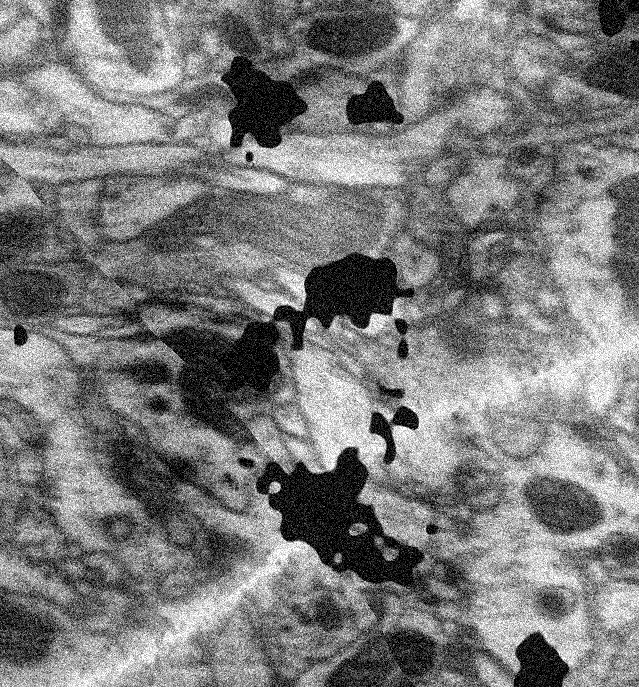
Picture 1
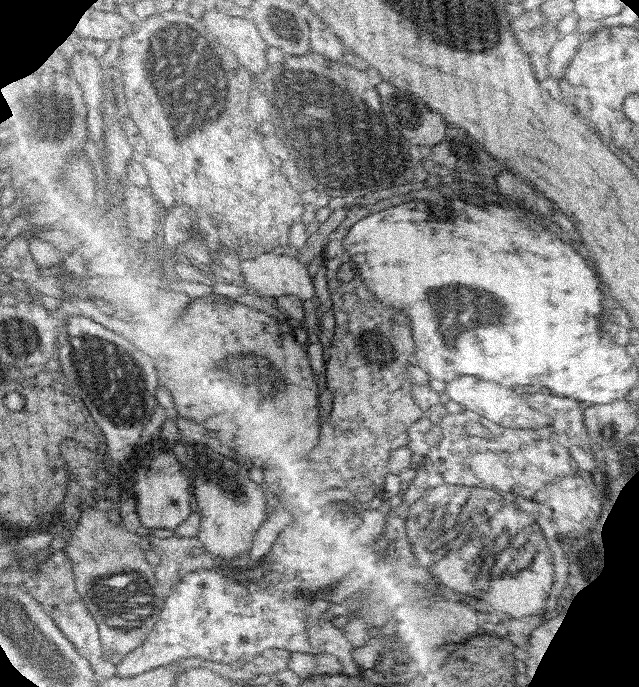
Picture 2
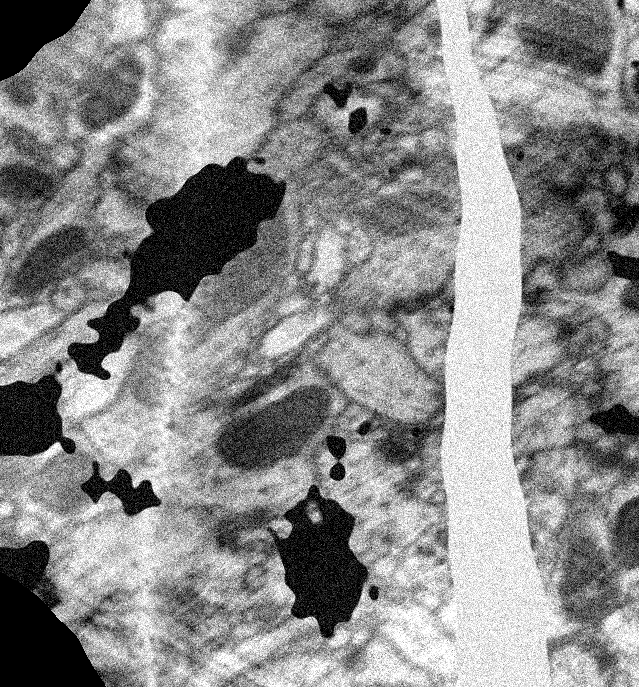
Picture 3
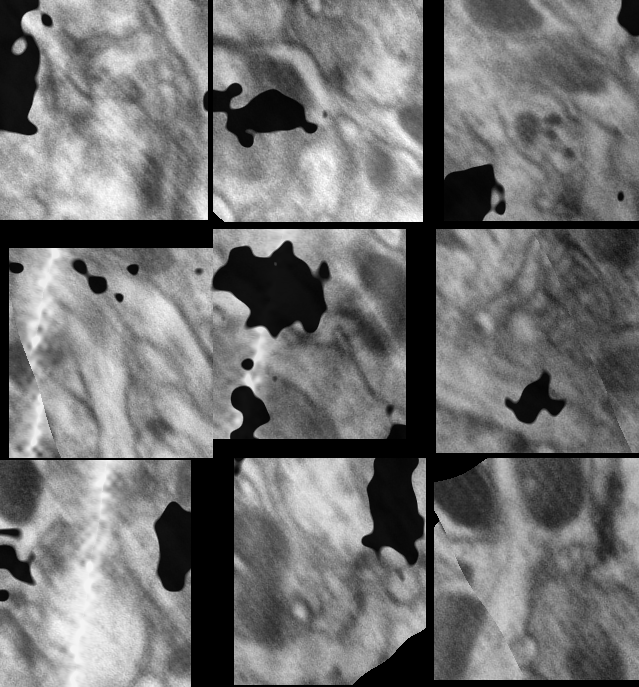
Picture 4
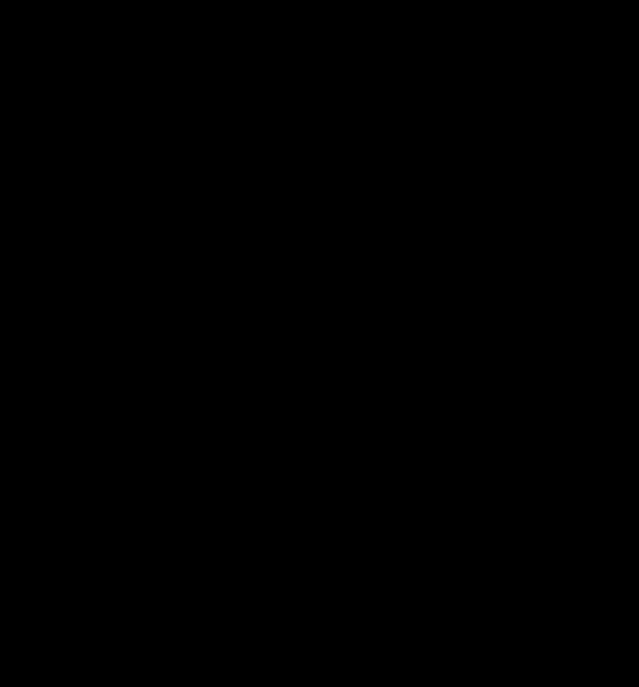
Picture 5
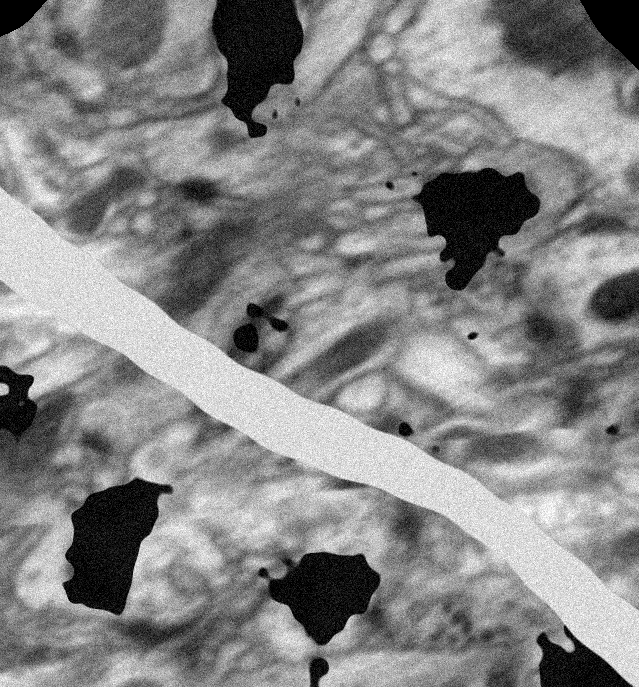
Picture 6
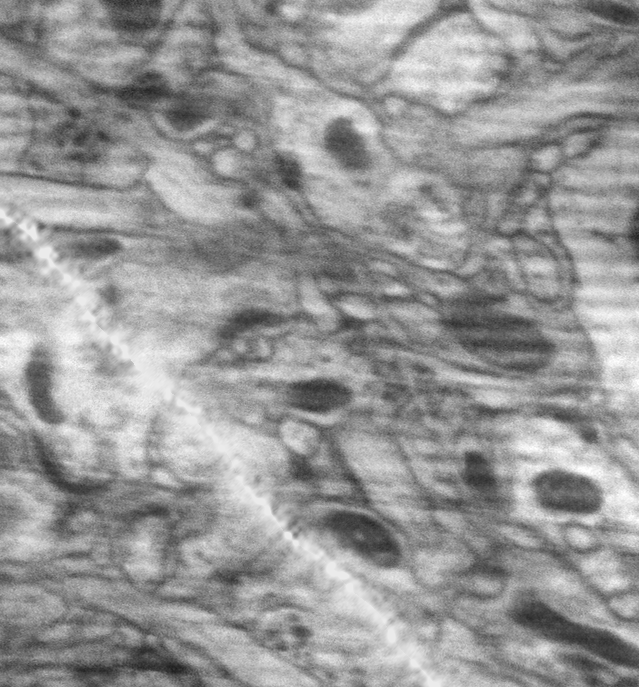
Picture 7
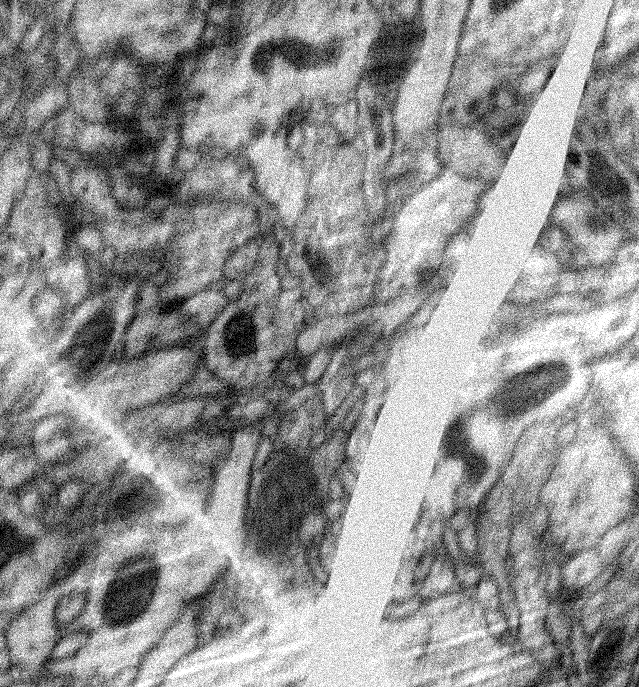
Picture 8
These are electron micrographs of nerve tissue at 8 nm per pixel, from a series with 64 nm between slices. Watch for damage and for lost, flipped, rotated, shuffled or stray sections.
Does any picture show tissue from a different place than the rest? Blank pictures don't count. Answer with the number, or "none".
2

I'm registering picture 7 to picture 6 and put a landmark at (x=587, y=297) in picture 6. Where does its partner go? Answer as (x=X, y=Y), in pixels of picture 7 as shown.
(x=532, y=474)

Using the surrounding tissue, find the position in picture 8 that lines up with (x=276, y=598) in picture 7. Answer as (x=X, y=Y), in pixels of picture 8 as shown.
(x=37, y=259)

